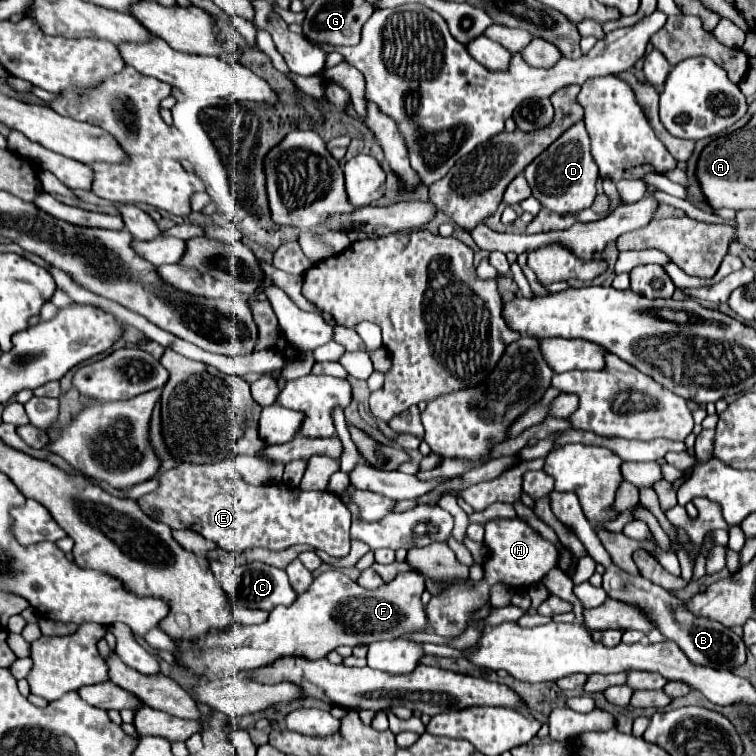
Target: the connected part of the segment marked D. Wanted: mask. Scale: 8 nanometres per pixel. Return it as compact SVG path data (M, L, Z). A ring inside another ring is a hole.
M584 120L568 128L558 140L554 140L526 170L524 176L532 188L534 198L542 202L542 206L550 212L570 214L588 208L596 196L598 182L598 166L594 164L590 152L590 138L584 126Z

